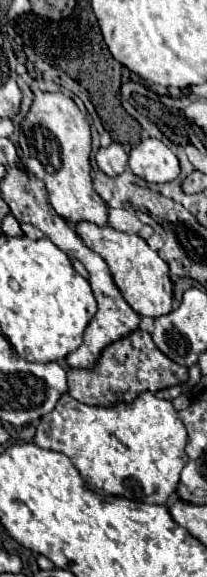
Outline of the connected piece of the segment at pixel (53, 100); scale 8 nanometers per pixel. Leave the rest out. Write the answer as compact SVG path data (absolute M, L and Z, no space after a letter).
M35 92L31 110L23 122L23 136L25 146L21 148L27 172L45 184L53 210L71 224L87 220L107 226L107 206L91 184L91 130L77 104L63 92Z

